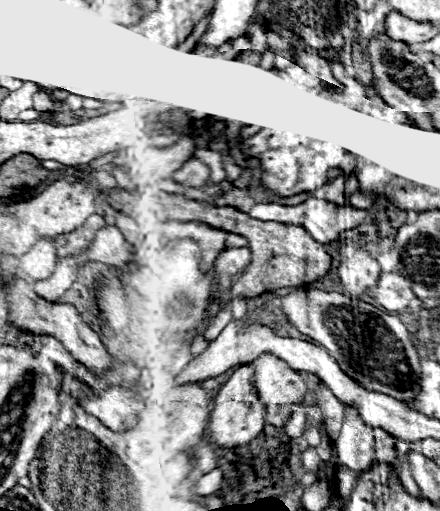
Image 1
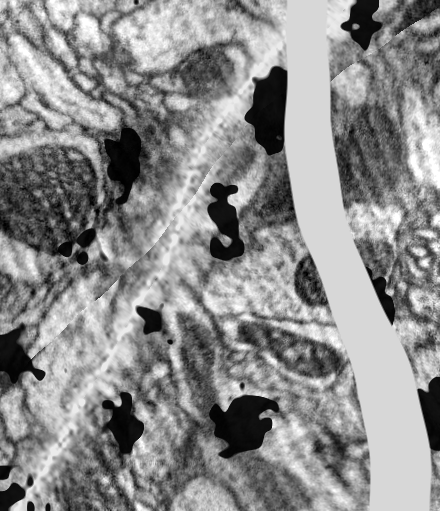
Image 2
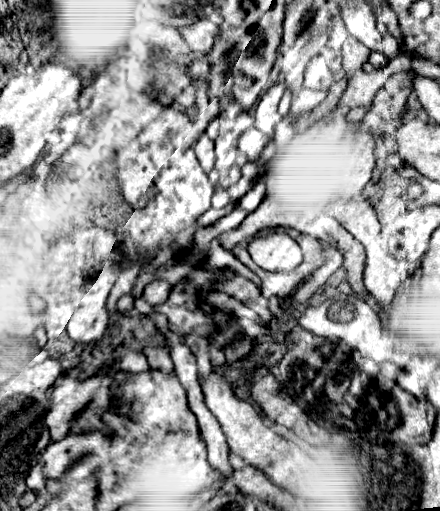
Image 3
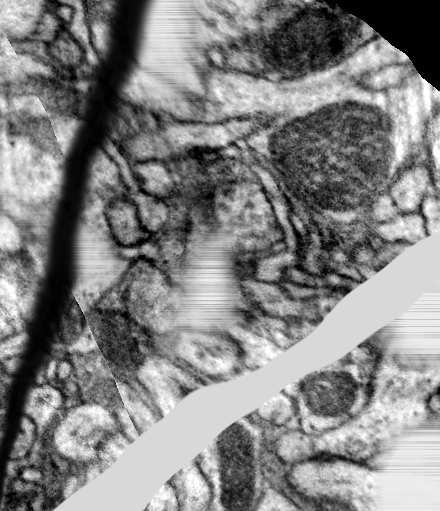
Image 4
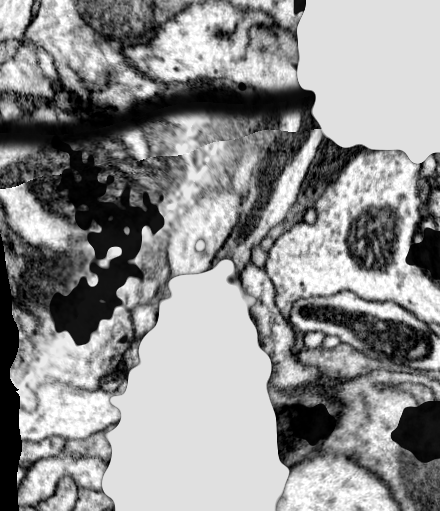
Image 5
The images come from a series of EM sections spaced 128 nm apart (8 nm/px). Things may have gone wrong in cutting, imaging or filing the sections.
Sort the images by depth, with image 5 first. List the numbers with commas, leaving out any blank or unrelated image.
5, 2, 4, 1, 3

